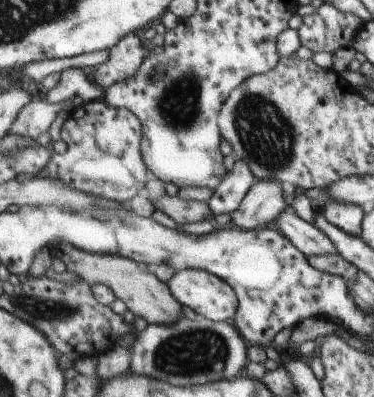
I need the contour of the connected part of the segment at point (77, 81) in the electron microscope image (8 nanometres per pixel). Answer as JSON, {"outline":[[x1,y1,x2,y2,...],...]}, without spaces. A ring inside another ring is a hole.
{"outline":[[79,67,68,68,61,72,57,86,48,90,46,102,67,103,75,96,80,96,85,103,103,100,106,93,87,78,87,73,89,73,87,69]]}

